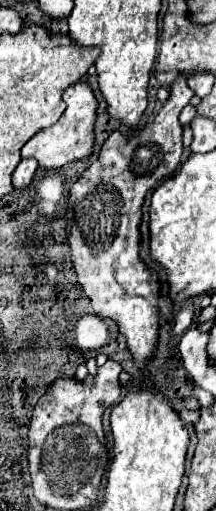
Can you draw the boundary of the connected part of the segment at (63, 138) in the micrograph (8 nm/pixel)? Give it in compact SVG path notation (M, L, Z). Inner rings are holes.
M75 82L73 86L69 86L65 90L63 102L67 102L63 116L53 126L37 132L21 150L23 158L35 158L37 164L45 170L61 168L67 162L87 158L91 154L93 124L95 124L95 112L97 112L97 100L95 100L91 88L85 82Z

